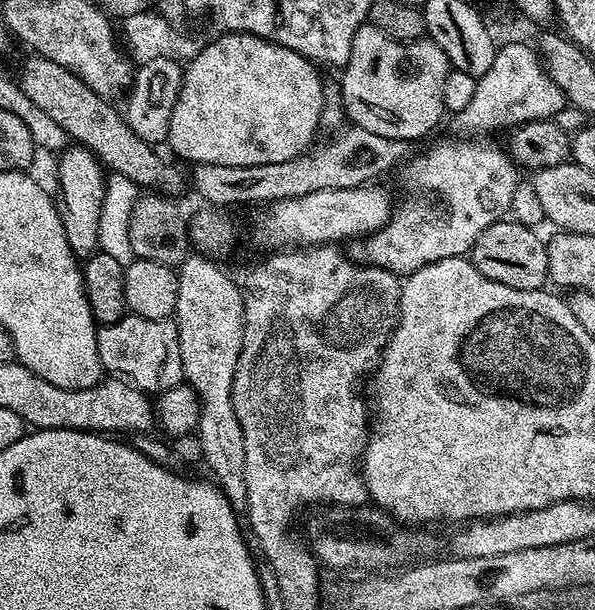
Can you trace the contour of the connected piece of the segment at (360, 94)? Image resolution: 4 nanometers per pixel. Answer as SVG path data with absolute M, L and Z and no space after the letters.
M365 23L357 30L357 34L353 34L349 62L341 69L341 91L346 119L352 125L373 130L373 134L381 134L385 138L418 142L422 136L429 135L438 126L439 119L445 116L443 91L448 71L447 56L430 38L410 42L394 40L374 24Z

